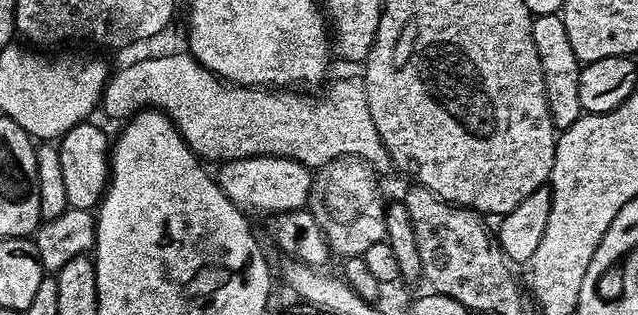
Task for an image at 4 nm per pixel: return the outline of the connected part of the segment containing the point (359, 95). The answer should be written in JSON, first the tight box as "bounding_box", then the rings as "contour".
{"bounding_box":[100,52,393,175],"contour":[[[187,52],[160,54],[157,58],[140,58],[121,70],[113,69],[108,83],[104,85],[100,106],[106,117],[120,118],[119,120],[127,120],[133,114],[149,108],[161,110],[180,130],[189,148],[201,159],[209,158],[210,161],[216,162],[215,164],[268,155],[292,158],[309,168],[319,168],[335,158],[355,154],[363,162],[368,162],[377,175],[393,173],[392,157],[382,144],[382,136],[378,136],[378,128],[374,128],[370,104],[366,104],[363,81],[356,77],[331,82],[323,87],[324,98],[311,98],[308,94],[300,94],[308,92],[297,92],[292,88],[233,86],[223,78],[211,74],[201,62],[197,62]]]}

